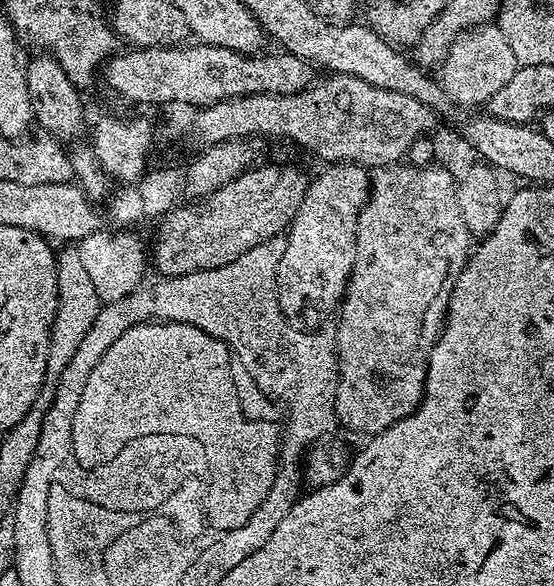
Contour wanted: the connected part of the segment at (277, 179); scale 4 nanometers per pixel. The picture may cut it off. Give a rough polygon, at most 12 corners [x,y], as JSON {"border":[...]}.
{"border":[[252,166],[162,220],[163,277],[282,236],[309,175]]}

